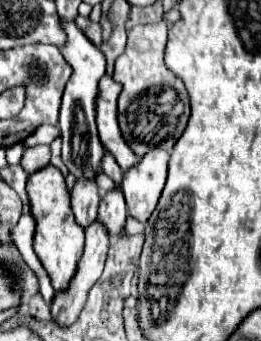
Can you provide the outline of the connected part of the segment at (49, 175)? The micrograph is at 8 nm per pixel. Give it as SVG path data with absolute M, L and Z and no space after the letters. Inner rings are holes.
M45 166L29 176L27 180L27 196L29 196L29 212L35 218L35 234L33 234L33 250L47 270L51 284L55 290L65 288L69 284L69 276L73 276L73 268L77 268L77 260L81 258L81 248L85 242L85 232L77 228L69 204L69 192L63 180L63 174L55 166Z

